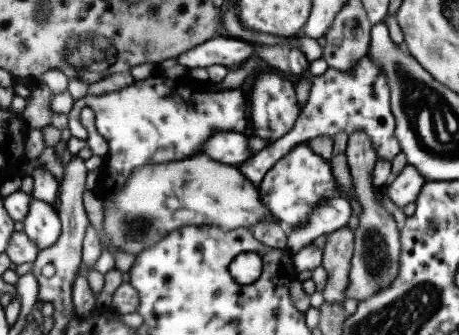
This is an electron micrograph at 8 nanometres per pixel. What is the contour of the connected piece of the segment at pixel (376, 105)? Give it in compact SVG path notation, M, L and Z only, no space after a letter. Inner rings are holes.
M368 55L360 57L360 61L356 61L348 71L339 72L337 69L327 67L322 75L310 74L309 79L308 99L294 120L293 128L238 166L242 175L251 181L252 185L259 185L263 175L285 154L286 149L313 137L322 135L333 137L340 131L348 136L353 131L363 131L369 137L377 159L390 161L394 155L401 152L393 134L395 121L390 109L386 76L374 62L370 61Z

